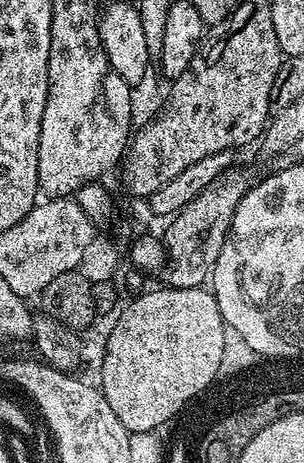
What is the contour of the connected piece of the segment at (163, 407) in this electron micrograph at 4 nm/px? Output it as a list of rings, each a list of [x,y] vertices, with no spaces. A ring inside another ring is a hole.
[[[203,287],[162,288],[148,288],[131,299],[103,349],[101,388],[128,434],[159,431],[166,421],[174,422],[182,405],[210,386],[229,334],[220,322],[214,292]]]

